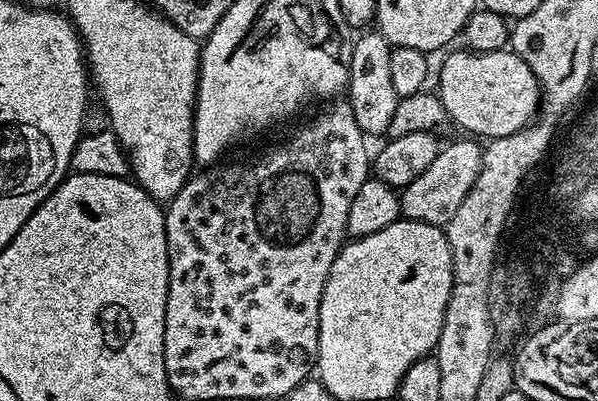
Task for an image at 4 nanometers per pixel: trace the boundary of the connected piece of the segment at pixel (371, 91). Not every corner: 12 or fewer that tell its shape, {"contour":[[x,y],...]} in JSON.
{"contour":[[377,30],[351,45],[345,100],[368,137],[386,133],[401,99],[392,47]]}

